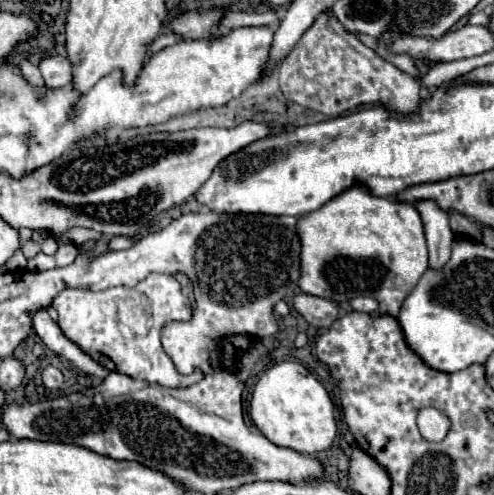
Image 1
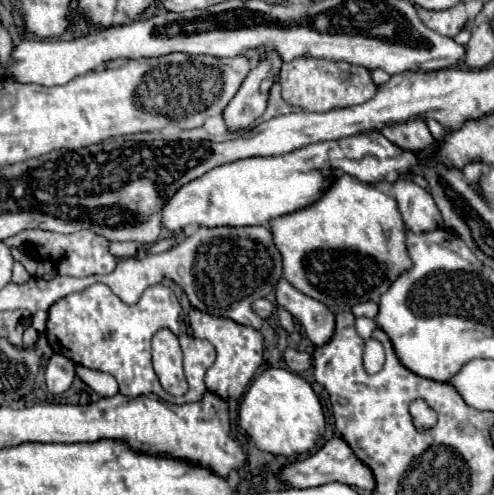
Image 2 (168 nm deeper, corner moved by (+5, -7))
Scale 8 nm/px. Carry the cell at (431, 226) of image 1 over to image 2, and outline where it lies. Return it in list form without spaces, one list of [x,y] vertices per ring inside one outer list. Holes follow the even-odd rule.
[[[398,178],[392,184],[392,194],[398,202],[398,210],[406,228],[414,232],[426,232],[442,228],[442,216],[432,196],[408,178]]]

